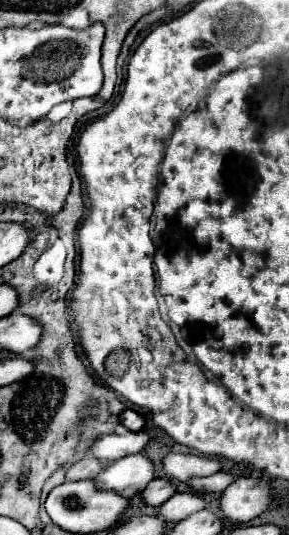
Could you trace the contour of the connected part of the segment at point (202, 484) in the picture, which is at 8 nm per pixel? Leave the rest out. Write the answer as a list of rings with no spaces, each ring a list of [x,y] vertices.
[[[216,472],[212,476],[202,476],[202,478],[190,478],[190,482],[186,482],[186,486],[198,494],[206,494],[206,492],[222,492],[226,490],[228,484],[232,484],[234,476],[226,474],[226,472]]]

